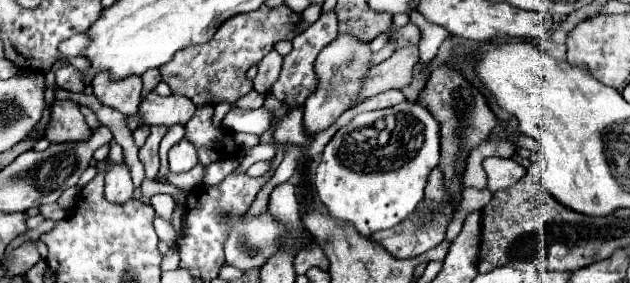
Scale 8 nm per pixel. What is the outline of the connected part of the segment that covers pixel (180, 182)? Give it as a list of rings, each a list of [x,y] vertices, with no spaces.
[[[198,162],[192,170],[184,172],[184,174],[168,174],[166,180],[178,188],[184,188],[184,190],[194,190],[196,186],[202,184],[202,178],[204,178],[204,172],[206,168]]]

